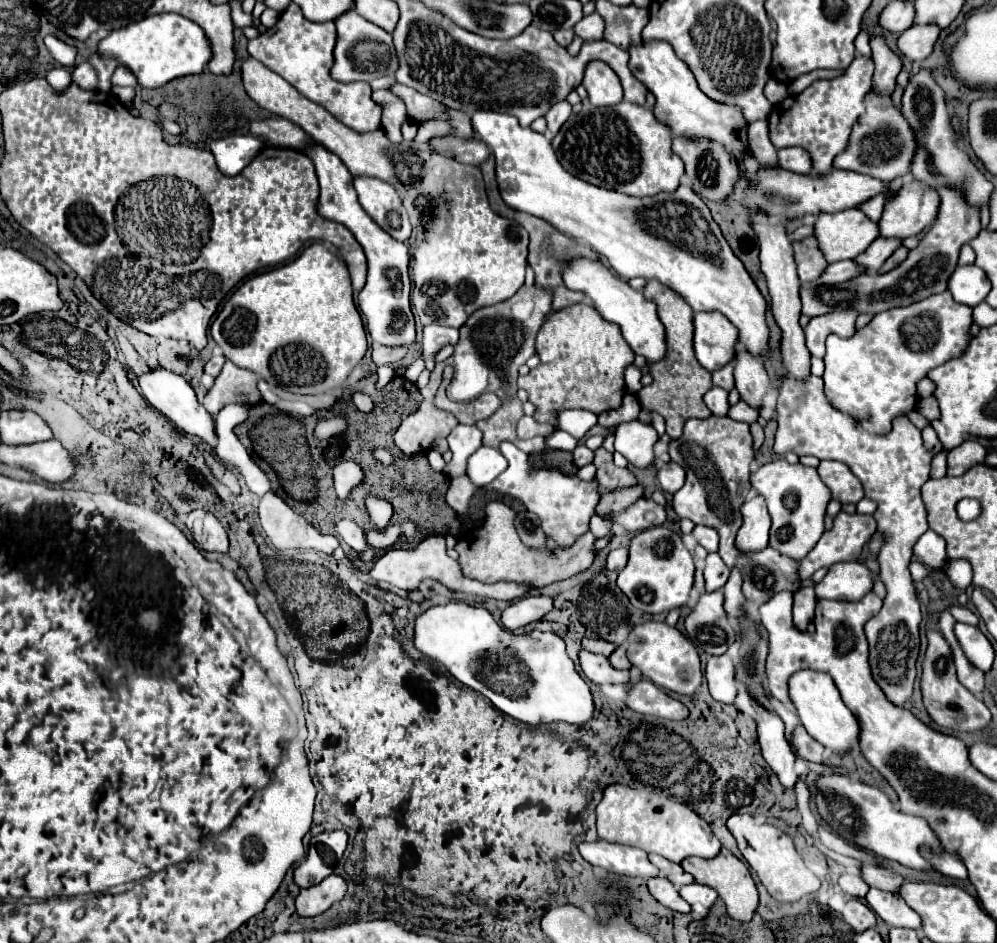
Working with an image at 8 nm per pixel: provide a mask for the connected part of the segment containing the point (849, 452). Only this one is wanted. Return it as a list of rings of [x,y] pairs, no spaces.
[[[783,376],[777,398],[777,414],[779,428],[773,444],[775,454],[783,456],[787,452],[795,452],[797,456],[811,454],[821,460],[839,460],[861,480],[865,496],[877,502],[873,518],[877,520],[877,532],[885,536],[885,544],[881,546],[877,560],[881,566],[879,578],[887,588],[887,598],[883,600],[881,612],[865,624],[865,634],[871,648],[869,664],[875,682],[893,704],[903,706],[913,692],[921,622],[909,562],[913,558],[913,544],[929,528],[927,510],[921,500],[921,486],[929,480],[933,454],[925,450],[921,430],[917,430],[905,416],[893,420],[893,430],[889,434],[873,436],[853,418],[835,414],[833,406],[825,398],[823,380],[817,376],[809,376],[809,380]]]

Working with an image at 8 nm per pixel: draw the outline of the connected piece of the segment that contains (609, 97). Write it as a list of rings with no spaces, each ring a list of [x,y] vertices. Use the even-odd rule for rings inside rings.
[[[591,60],[585,68],[583,86],[593,106],[615,106],[623,100],[623,88],[615,72],[601,60]]]

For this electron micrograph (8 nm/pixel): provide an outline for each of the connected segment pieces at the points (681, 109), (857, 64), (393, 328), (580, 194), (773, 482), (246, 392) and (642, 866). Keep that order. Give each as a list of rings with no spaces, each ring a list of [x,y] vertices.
[[[665,40],[639,42],[639,44],[631,44],[627,52],[629,52],[629,70],[657,98],[657,104],[653,108],[657,120],[669,124],[675,136],[689,136],[693,140],[709,136],[709,138],[721,142],[731,152],[731,156],[737,164],[747,152],[749,158],[745,158],[743,164],[749,170],[749,174],[757,172],[757,160],[753,160],[749,144],[747,144],[747,122],[741,116],[741,110],[735,106],[719,104],[711,98],[707,98],[699,90],[693,72],[683,64],[683,60],[677,58],[677,54],[673,52],[673,46],[669,42],[665,42]]]
[[[857,56],[843,76],[833,78],[833,80],[817,80],[807,90],[803,90],[799,96],[789,96],[785,102],[773,106],[769,114],[769,130],[771,130],[773,146],[775,148],[781,148],[781,144],[801,146],[811,154],[815,174],[825,174],[825,170],[833,170],[833,158],[845,150],[851,128],[857,122],[857,118],[863,114],[863,98],[873,88],[871,78],[873,78],[873,60],[867,56]]]
[[[321,144],[307,148],[305,154],[313,160],[317,178],[319,178],[321,194],[317,200],[317,212],[327,220],[347,226],[365,250],[365,256],[369,262],[369,274],[367,274],[367,284],[359,292],[357,300],[367,320],[367,328],[369,328],[373,342],[379,342],[385,346],[413,344],[415,342],[415,320],[413,320],[411,306],[409,306],[409,258],[411,258],[409,246],[389,236],[361,208],[353,186],[353,176],[349,170],[345,170],[345,164],[339,156],[335,156]]]
[[[481,110],[471,116],[471,124],[477,138],[481,138],[493,148],[495,162],[497,162],[497,182],[499,182],[499,190],[505,204],[509,204],[515,210],[523,210],[537,218],[547,220],[557,230],[567,232],[579,242],[587,242],[599,256],[607,258],[611,268],[623,280],[631,280],[637,276],[645,280],[657,278],[659,282],[663,282],[665,286],[681,294],[695,312],[711,312],[711,310],[721,312],[737,326],[739,344],[747,348],[749,354],[753,356],[769,354],[769,326],[765,320],[767,302],[763,294],[759,292],[759,288],[755,286],[755,282],[751,280],[743,262],[729,248],[719,226],[711,218],[711,212],[705,206],[705,202],[689,186],[681,184],[675,192],[659,192],[653,198],[625,196],[623,192],[599,188],[577,176],[571,176],[557,162],[551,142],[543,134],[531,128],[521,128],[517,118],[509,114]]]
[[[775,460],[753,472],[751,484],[765,498],[773,520],[769,546],[795,560],[805,558],[807,552],[813,550],[813,546],[819,542],[823,534],[825,508],[831,500],[831,492],[819,478],[817,468],[809,468],[799,462],[789,464],[785,460]]]
[[[227,360],[213,388],[207,392],[203,406],[209,414],[215,416],[229,402],[255,404],[259,400],[261,400],[261,394],[257,390],[257,374],[245,368],[239,368]]]
[[[595,840],[595,842],[581,842],[579,852],[589,864],[603,868],[607,872],[639,878],[659,876],[659,868],[655,868],[649,862],[647,852],[643,852],[641,848]]]

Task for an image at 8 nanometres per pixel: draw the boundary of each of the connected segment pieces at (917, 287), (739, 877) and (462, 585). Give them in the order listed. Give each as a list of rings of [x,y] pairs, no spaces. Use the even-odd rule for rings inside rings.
[[[939,188],[939,196],[941,196],[941,208],[937,214],[937,222],[919,242],[919,246],[909,252],[905,262],[901,262],[895,270],[887,274],[881,274],[881,276],[861,274],[853,280],[847,280],[835,286],[823,284],[813,288],[811,284],[803,282],[799,290],[801,302],[803,302],[801,314],[813,318],[813,316],[821,316],[821,314],[845,310],[845,308],[857,308],[861,314],[863,312],[879,314],[883,310],[889,310],[895,306],[907,306],[915,300],[947,290],[947,280],[953,274],[953,268],[957,266],[959,248],[979,234],[979,212],[971,204],[965,204],[965,196],[961,196],[957,188]]]
[[[723,848],[715,858],[697,858],[697,856],[691,856],[691,858],[685,858],[681,862],[681,866],[687,870],[687,872],[693,872],[695,880],[705,884],[705,886],[711,886],[713,890],[717,890],[719,898],[725,902],[727,906],[727,914],[733,918],[733,920],[739,920],[739,922],[749,922],[753,918],[753,912],[757,910],[757,904],[759,904],[759,894],[757,894],[757,886],[755,886],[755,880],[747,868],[747,864],[743,864],[739,858],[735,858],[727,848]]]
[[[431,536],[427,540],[423,540],[421,544],[417,544],[415,548],[391,548],[387,550],[371,568],[369,576],[377,582],[389,582],[397,588],[403,588],[407,592],[417,590],[419,582],[423,578],[435,578],[441,584],[445,584],[451,590],[463,590],[469,594],[477,594],[477,596],[485,596],[485,598],[495,598],[495,600],[515,600],[525,596],[527,592],[531,592],[531,588],[523,586],[523,584],[509,584],[509,582],[495,582],[495,584],[483,584],[471,578],[465,578],[461,574],[461,568],[455,560],[451,560],[445,552],[445,538],[443,536]]]

